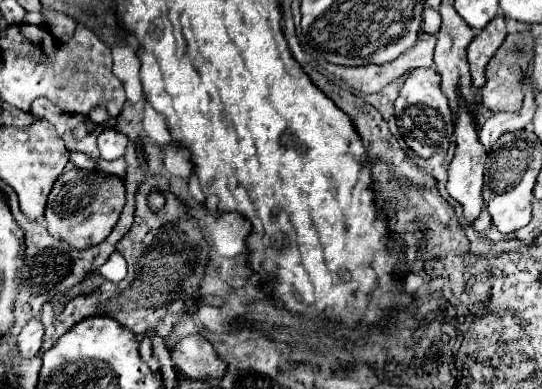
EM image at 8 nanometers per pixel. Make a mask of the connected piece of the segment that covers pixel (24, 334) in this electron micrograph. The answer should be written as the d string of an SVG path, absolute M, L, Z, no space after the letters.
M38 319L28 321L28 325L20 331L20 335L18 335L18 349L20 349L20 355L24 359L36 357L40 353L42 335L44 335L44 327L42 327L42 323Z

